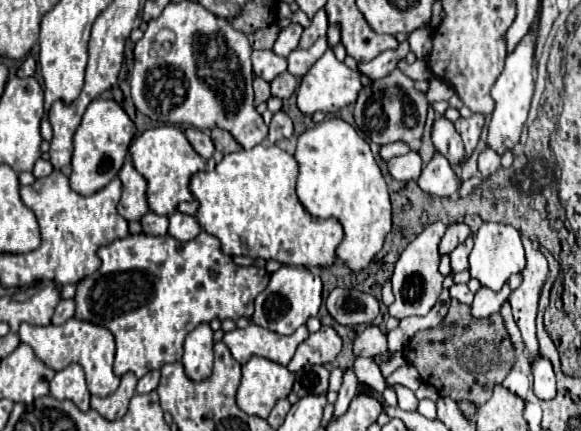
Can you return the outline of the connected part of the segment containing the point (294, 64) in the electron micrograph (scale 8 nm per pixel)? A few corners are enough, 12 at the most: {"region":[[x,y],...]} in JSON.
{"region":[[319,38],[309,50],[297,48],[287,56],[287,72],[307,74],[311,64],[329,48]]}

